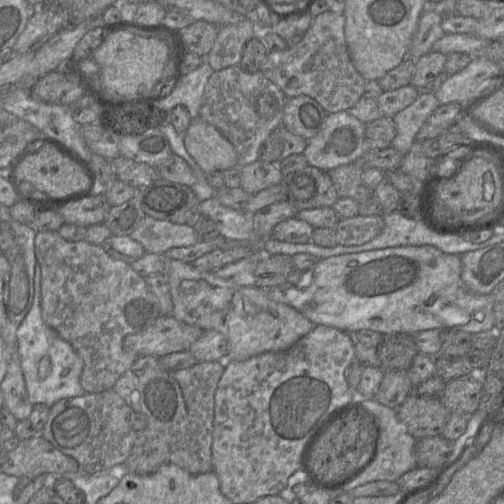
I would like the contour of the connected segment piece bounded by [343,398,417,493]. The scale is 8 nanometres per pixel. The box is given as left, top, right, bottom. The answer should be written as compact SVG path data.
M357 398L358 407L371 412L377 420L378 439L372 463L343 489L344 493L373 481L397 481L403 474L417 467L415 445L417 439L408 433L398 418L397 410L382 405L374 398Z

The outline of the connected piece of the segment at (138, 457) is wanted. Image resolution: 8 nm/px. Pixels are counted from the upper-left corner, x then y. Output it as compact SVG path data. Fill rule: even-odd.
M156 356L138 357L133 365L119 377L113 390L134 411L147 417L147 426L137 432L129 457L121 468L137 475L150 475L164 464L175 464L191 474L211 472L215 391L225 370L225 361L198 362L194 366L175 372L164 369Z

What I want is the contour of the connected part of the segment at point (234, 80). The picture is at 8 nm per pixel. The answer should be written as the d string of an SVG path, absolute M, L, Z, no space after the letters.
M239 65L230 66L214 73L209 77L202 99L199 116L208 124L214 126L234 146L238 155L238 167L248 165L259 159L260 147L269 134L282 125L287 96L283 91L260 72L244 71Z

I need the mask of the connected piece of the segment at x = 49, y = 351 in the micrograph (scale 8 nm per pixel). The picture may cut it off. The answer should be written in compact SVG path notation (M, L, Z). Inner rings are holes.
M36 260L33 280L33 302L30 310L16 332L17 353L30 403L33 406L36 404L45 404L50 407L62 399L82 396L86 394L86 392L80 384L80 377L83 371L83 361L75 352L71 344L62 339L53 329L47 326L42 319L40 282L41 270ZM44 357L49 358L51 369L46 378L40 379L38 375L38 365Z

